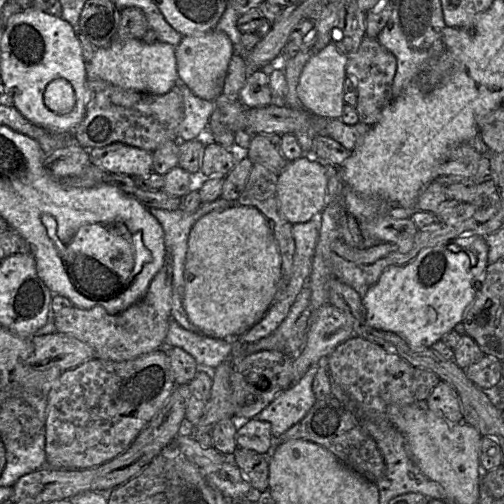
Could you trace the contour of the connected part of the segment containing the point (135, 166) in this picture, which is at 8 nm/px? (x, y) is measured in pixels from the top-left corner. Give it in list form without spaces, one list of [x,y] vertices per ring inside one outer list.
[[[120,142],[89,151],[91,165],[108,173],[143,177],[153,171],[153,153]]]

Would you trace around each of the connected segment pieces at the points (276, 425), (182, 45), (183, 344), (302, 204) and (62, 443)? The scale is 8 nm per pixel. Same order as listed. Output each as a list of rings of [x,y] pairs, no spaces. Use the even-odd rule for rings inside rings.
[[[319,363],[311,365],[295,385],[280,392],[256,415],[256,420],[271,424],[274,439],[300,422],[316,402],[312,383],[319,366]]]
[[[213,29],[202,35],[184,36],[175,51],[178,81],[184,83],[196,96],[216,101],[222,95],[233,54],[233,44],[224,32]]]
[[[173,318],[169,320],[165,345],[179,347],[193,356],[200,368],[216,368],[230,354],[233,339],[205,336],[184,329]]]
[[[314,155],[302,156],[288,162],[280,173],[277,183],[277,197],[283,216],[292,225],[310,221],[326,206],[327,169],[324,162],[317,161]]]
[[[166,349],[121,362],[92,359],[64,371],[46,393],[46,464],[60,470],[83,470],[113,460],[130,447],[163,407],[175,386]]]

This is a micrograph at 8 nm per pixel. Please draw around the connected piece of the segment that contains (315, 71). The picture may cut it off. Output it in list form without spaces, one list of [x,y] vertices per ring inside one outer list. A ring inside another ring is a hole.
[[[331,42],[305,65],[297,87],[298,97],[302,107],[309,112],[326,119],[339,119],[343,112],[343,90],[346,80],[346,65],[348,58]]]

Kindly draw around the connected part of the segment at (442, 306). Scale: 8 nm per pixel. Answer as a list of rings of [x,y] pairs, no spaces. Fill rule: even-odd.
[[[473,235],[426,247],[410,261],[387,267],[363,297],[367,324],[376,330],[398,334],[416,351],[430,348],[452,331],[457,323],[462,322],[484,281],[488,266],[487,255],[488,246],[484,237]]]

